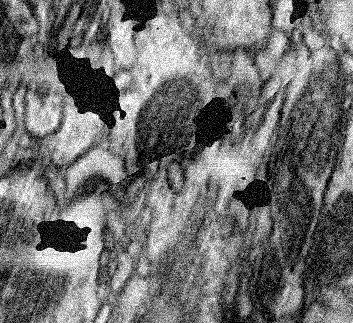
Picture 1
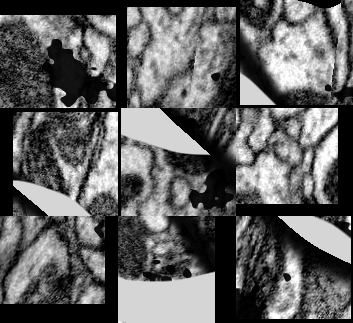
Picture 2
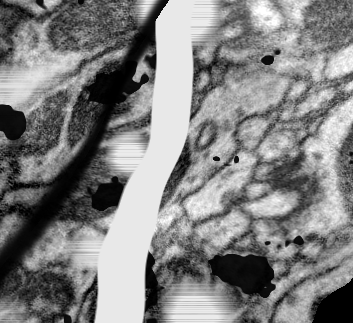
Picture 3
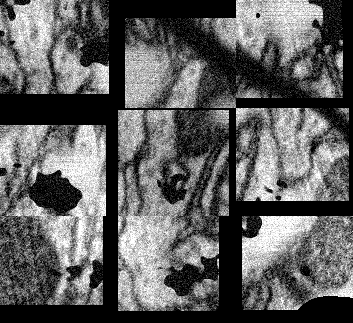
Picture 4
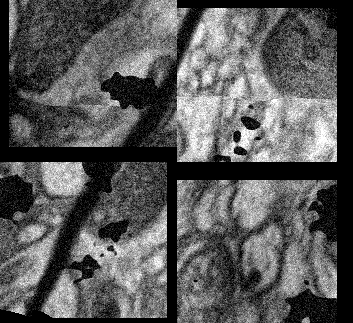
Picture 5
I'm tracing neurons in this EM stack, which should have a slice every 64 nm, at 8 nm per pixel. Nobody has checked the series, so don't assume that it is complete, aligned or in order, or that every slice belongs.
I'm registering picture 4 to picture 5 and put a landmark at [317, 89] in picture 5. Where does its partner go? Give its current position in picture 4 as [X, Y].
[3, 249]

